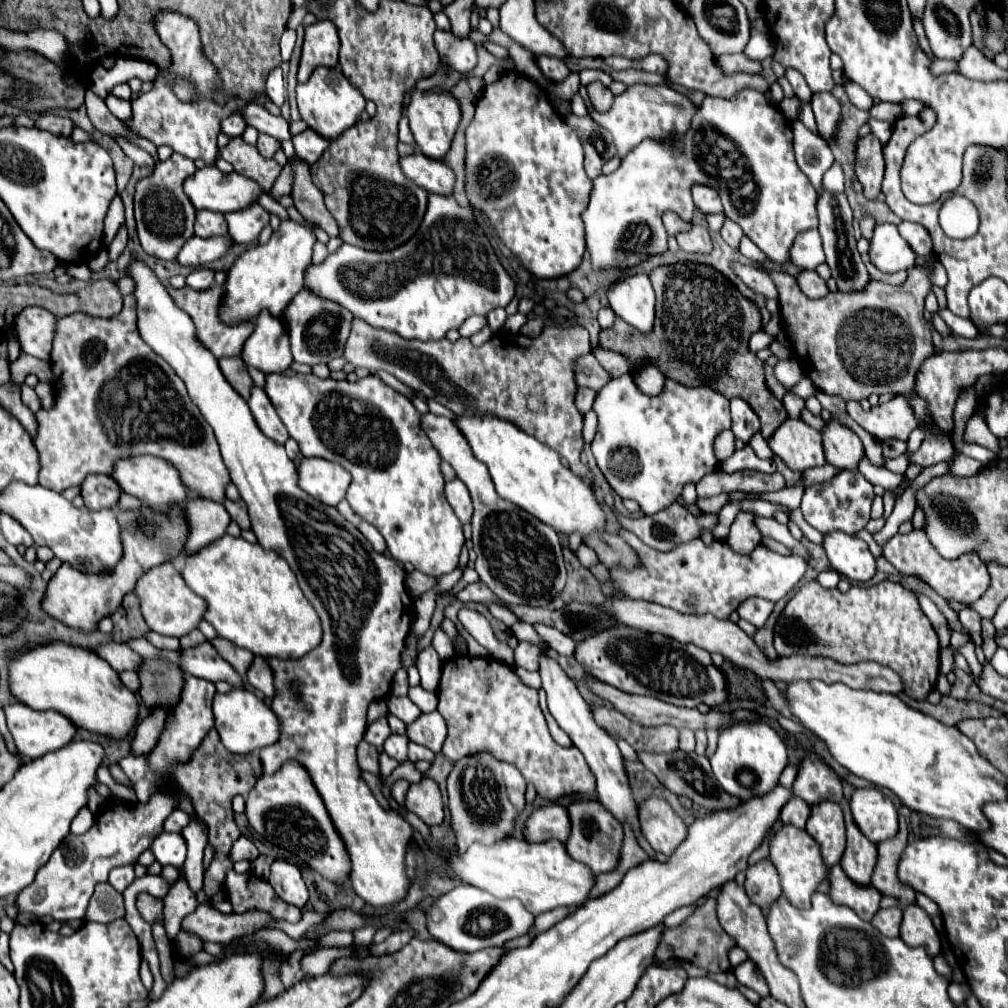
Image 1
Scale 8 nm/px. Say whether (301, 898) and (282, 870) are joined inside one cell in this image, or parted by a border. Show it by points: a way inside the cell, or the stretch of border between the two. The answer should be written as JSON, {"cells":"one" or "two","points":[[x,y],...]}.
{"cells":"one","points":[[291,885]]}

